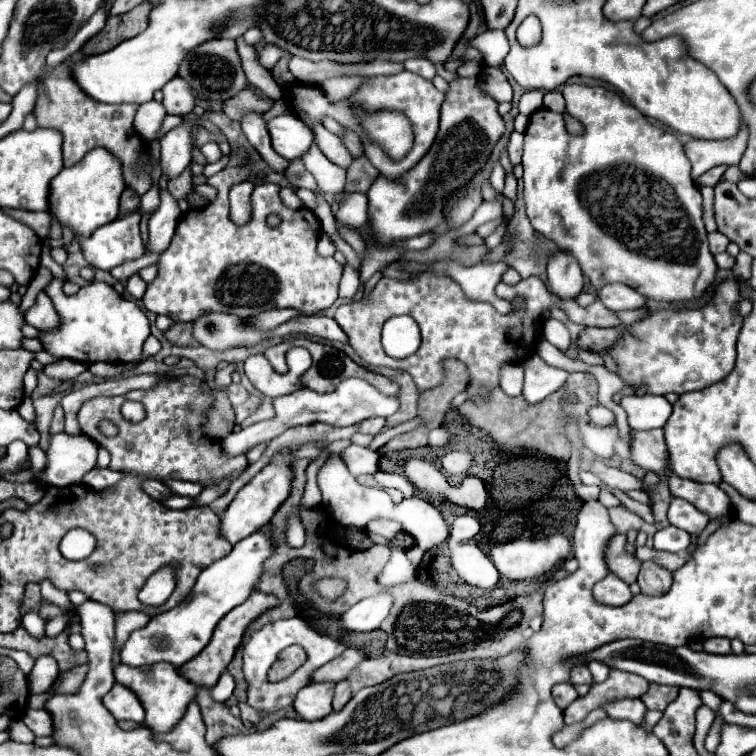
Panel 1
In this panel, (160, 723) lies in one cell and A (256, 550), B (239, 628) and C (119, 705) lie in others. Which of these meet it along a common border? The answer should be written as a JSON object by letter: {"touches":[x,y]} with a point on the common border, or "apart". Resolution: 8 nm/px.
{"A":{"touches":[151,664]},"B":{"touches":[188,678]},"C":{"touches":[137,697]}}

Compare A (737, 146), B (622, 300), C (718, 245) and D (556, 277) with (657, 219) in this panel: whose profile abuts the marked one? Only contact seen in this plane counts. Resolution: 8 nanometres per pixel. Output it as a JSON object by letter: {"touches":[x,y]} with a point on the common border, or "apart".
{"A":{"touches":[688,162]},"B":{"touches":[625,285]},"C":{"touches":[708,245]},"D":{"touches":[576,262]}}

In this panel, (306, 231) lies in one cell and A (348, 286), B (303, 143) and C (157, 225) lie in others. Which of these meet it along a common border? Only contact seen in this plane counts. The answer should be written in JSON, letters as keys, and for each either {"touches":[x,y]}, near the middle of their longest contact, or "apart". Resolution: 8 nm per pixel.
{"A":{"touches":[339,281]},"B":"apart","C":{"touches":[173,235]}}

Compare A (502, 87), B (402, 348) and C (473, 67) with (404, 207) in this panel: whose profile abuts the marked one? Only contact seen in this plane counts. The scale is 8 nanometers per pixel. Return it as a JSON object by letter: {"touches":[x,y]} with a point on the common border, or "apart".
{"A":{"touches":[486,91]},"B":"apart","C":{"touches":[467,76]}}

